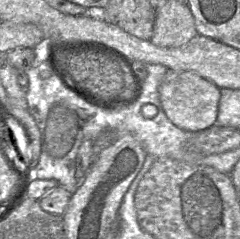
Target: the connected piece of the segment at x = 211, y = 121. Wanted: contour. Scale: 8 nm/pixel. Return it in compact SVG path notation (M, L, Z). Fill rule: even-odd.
M168 69L160 84L159 94L165 113L181 129L198 132L216 124L220 88L196 72Z

